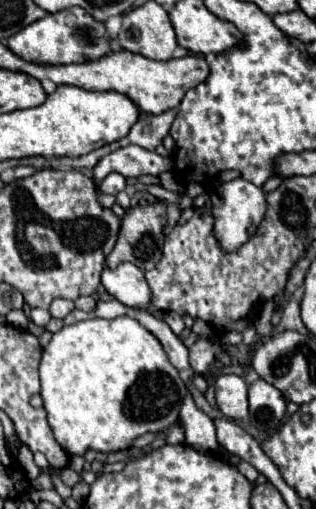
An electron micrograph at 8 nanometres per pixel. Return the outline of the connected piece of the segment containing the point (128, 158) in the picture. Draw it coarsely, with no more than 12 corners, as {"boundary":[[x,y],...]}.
{"boundary":[[125,146],[93,168],[99,182],[111,172],[125,178],[159,176],[169,158],[141,146]]}

